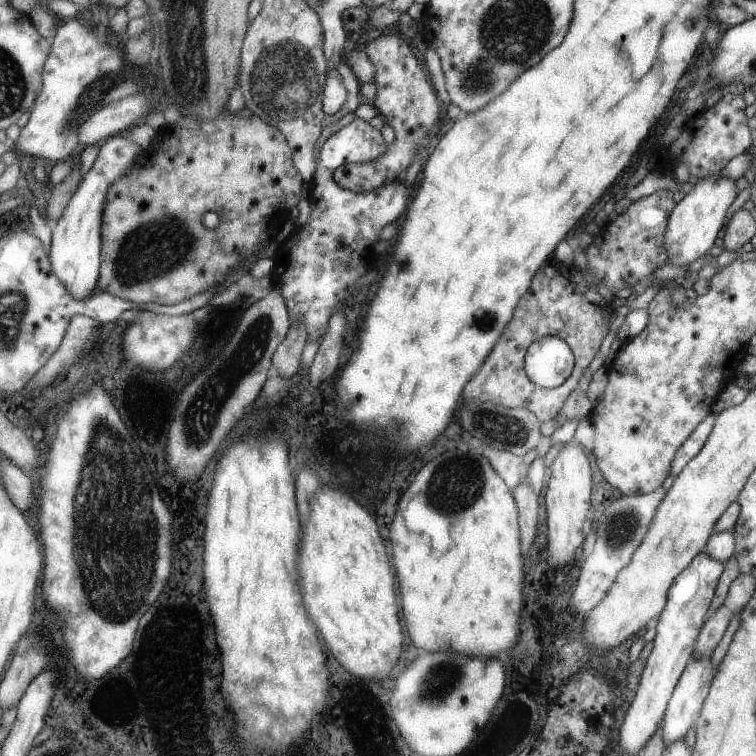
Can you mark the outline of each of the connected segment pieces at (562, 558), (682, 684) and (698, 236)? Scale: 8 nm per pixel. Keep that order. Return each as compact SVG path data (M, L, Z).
M572 438L558 454L551 465L552 472L548 486L543 491L543 501L547 506L547 535L548 535L548 560L550 568L558 570L564 566L572 566L572 556L580 548L586 530L584 522L590 510L590 488L592 488L592 472L590 460L576 438Z
M712 654L706 658L692 658L689 666L686 666L685 672L681 674L680 680L677 682L677 688L673 690L673 696L670 697L668 708L665 712L665 722L662 724L662 738L665 748L670 748L674 742L682 740L686 736L686 732L695 726L698 716L700 716L703 704L710 692L712 679L714 678L714 670L712 664Z
M718 170L700 179L694 185L694 189L686 192L682 200L676 203L664 232L664 248L668 250L668 263L672 266L686 266L714 246L714 240L720 236L719 231L724 227L726 216L730 213L730 204L736 198L734 182L738 180L724 178L722 170Z

